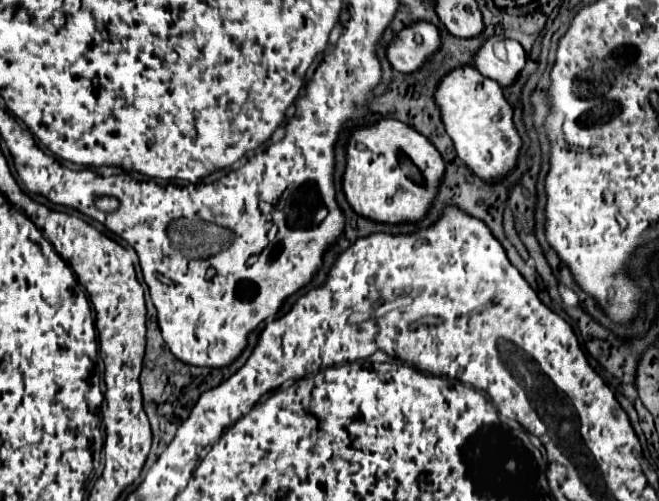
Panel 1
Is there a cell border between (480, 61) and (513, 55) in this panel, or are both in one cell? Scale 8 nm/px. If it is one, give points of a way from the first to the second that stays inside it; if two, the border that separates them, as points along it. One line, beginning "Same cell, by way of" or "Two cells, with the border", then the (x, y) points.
Same cell, by way of (513, 65)

